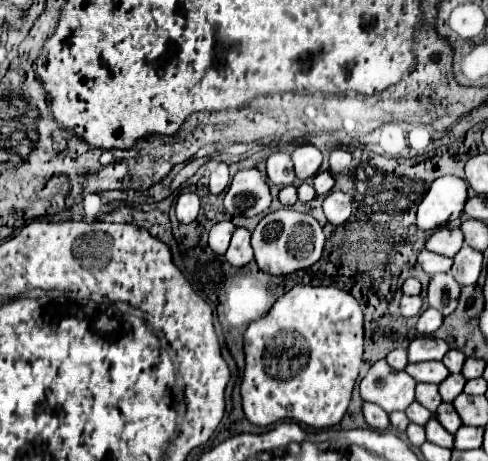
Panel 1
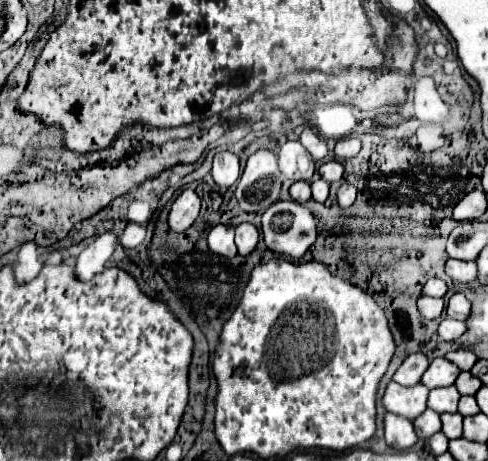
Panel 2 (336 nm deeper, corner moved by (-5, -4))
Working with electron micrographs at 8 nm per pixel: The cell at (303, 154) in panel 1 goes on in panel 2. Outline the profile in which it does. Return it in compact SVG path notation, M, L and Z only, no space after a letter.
M305 128L305 130L301 132L299 142L301 142L301 144L305 146L305 150L313 156L313 160L323 160L323 158L327 156L327 144L325 144L325 140L323 140L319 134L315 134L311 128Z

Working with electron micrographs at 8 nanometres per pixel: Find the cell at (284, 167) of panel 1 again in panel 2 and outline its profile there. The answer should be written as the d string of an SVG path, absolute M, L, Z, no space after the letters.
M287 142L279 150L279 170L293 182L309 182L315 172L315 160L309 156L309 152L305 152L305 148L301 148L299 142Z

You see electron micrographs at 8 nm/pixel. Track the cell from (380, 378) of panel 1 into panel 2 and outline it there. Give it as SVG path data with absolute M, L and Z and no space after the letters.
M391 380L383 394L383 406L387 412L415 420L427 408L427 394L429 388L425 388L423 384L401 386Z

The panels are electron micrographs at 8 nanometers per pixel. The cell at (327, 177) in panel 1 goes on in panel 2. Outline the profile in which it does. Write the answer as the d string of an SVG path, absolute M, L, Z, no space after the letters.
M331 160L331 162L321 164L319 174L321 174L321 178L327 180L327 182L337 182L337 180L341 180L341 176L343 176L343 166L341 166L341 162Z

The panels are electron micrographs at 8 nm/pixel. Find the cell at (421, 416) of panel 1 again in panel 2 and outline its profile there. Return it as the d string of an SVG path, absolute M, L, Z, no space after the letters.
M441 414L441 432L447 436L447 438L459 438L461 432L463 432L463 424L461 424L463 416L461 414Z

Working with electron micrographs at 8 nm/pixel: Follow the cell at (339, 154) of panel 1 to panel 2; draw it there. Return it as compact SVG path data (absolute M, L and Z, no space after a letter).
M355 136L337 140L337 144L335 144L335 156L337 158L353 158L353 156L357 156L359 150L361 150L361 142Z

